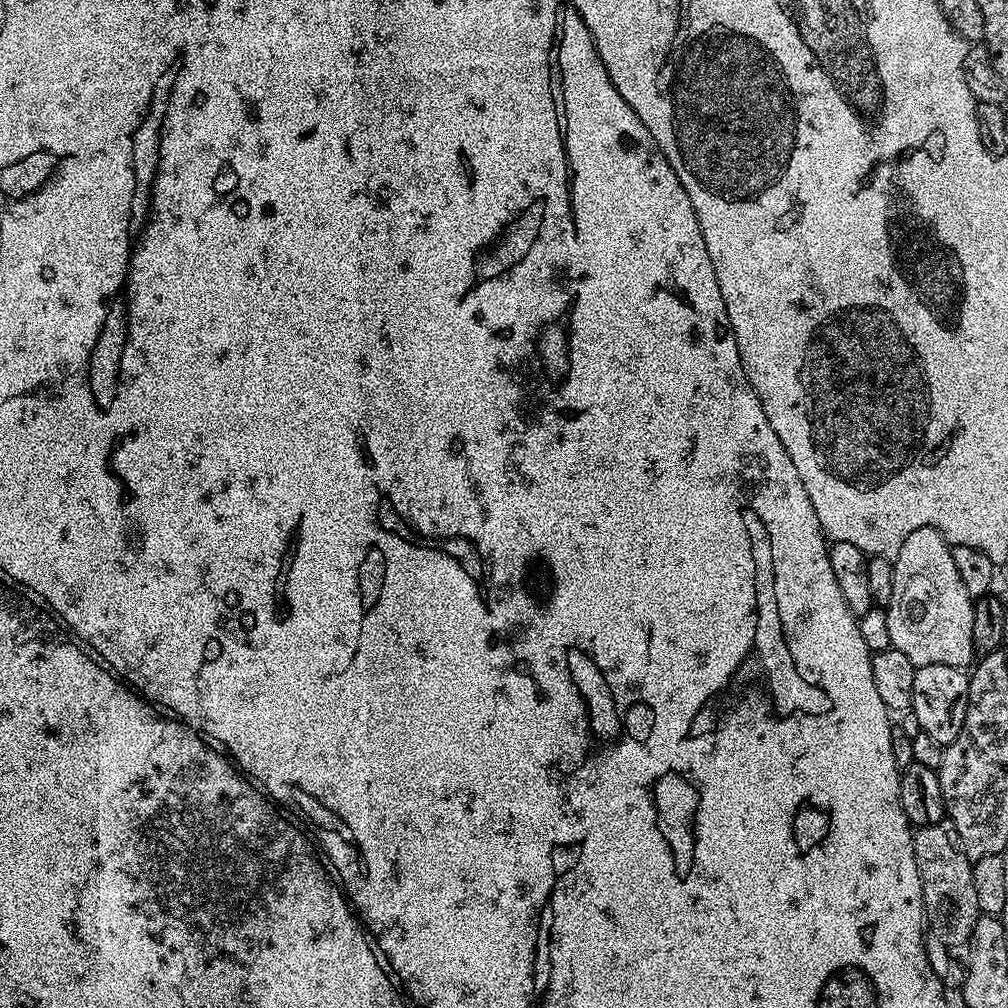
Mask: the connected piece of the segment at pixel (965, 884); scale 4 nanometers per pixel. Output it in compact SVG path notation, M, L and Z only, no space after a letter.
M947 818L925 828L916 828L912 841L922 878L926 921L924 945L930 966L945 989L960 990L963 989L968 973L974 922L982 915L978 906L978 894L974 890L973 861L969 860L960 844L958 830L954 830L951 820Z

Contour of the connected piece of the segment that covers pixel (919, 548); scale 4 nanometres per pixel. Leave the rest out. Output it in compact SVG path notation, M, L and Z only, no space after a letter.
M922 526L922 530L914 530L914 534L910 534L906 542L902 542L902 550L898 550L896 559L892 561L892 569L894 594L890 594L890 602L886 605L892 647L902 650L902 654L906 654L906 658L910 658L910 662L917 668L954 666L967 669L974 660L972 646L974 597L966 594L966 586L962 586L962 578L954 566L952 548L944 539L944 535L930 526Z

